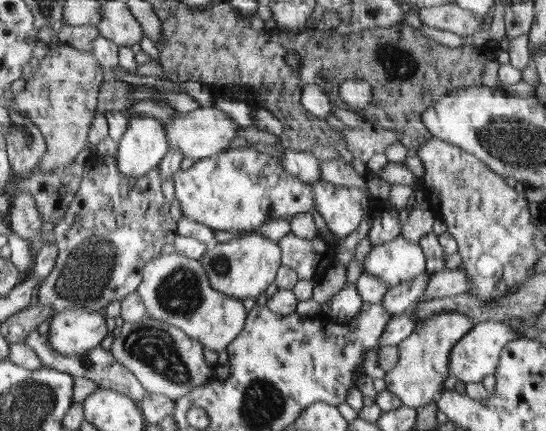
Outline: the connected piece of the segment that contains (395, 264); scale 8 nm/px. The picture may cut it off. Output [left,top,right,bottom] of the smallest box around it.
[364,236,426,287]

